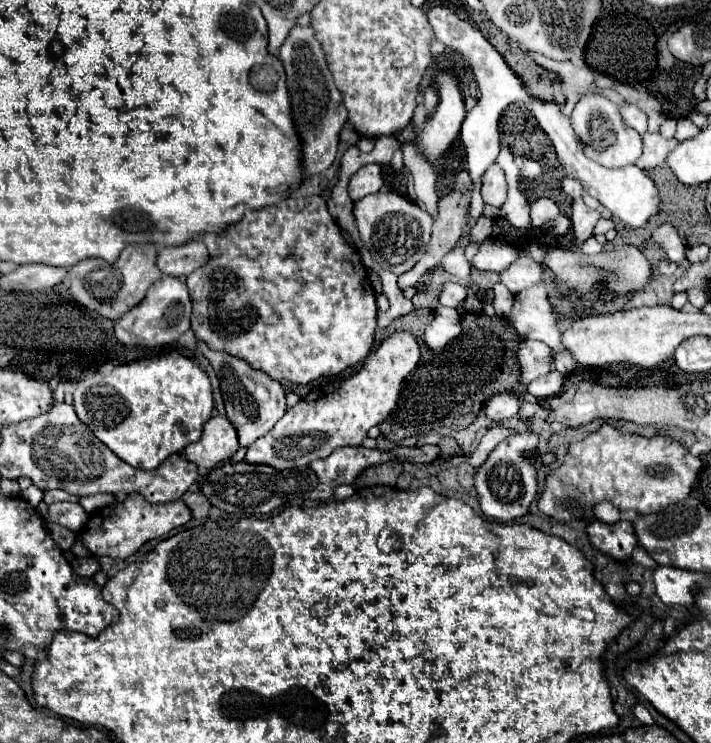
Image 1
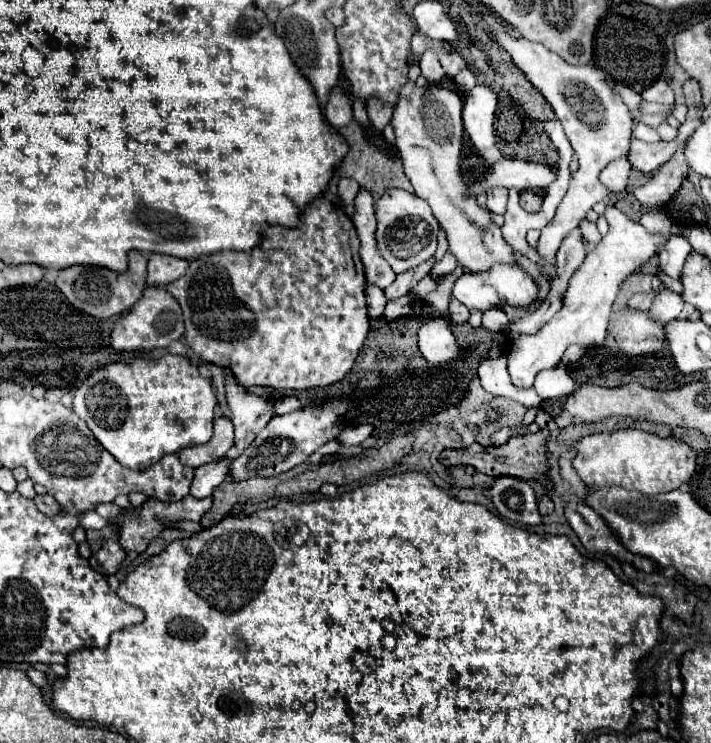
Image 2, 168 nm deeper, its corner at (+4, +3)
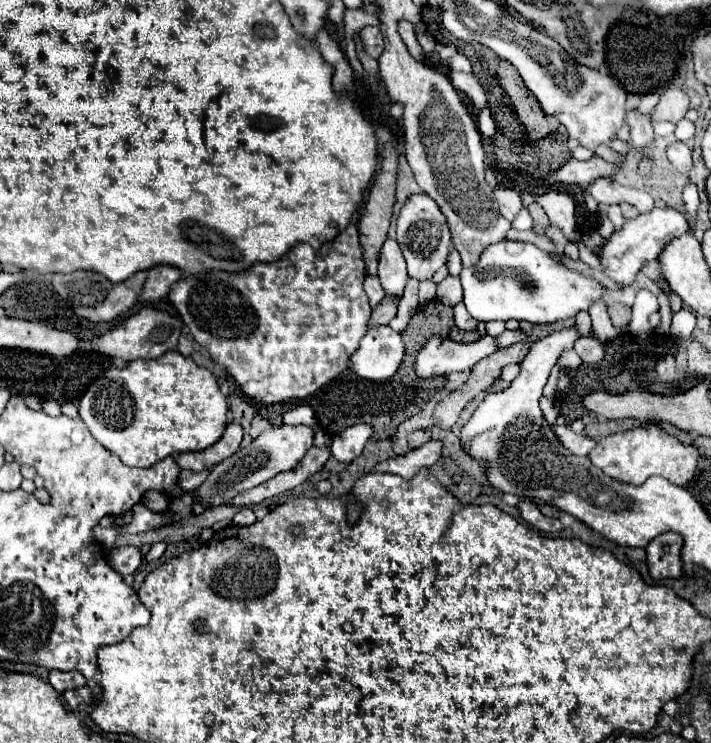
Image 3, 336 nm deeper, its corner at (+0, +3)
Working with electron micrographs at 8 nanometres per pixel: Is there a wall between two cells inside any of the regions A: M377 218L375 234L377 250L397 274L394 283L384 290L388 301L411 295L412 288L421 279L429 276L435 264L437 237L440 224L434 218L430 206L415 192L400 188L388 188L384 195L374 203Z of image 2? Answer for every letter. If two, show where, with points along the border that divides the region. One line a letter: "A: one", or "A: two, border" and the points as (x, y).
A: two, border (433, 258), (431, 257), (397, 274)

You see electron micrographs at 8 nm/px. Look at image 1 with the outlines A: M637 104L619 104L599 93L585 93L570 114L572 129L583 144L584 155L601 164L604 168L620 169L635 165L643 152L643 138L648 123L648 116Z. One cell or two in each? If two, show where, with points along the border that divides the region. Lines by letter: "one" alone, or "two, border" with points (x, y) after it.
A: two, border (617, 105), (616, 107), (622, 119), (640, 135)

